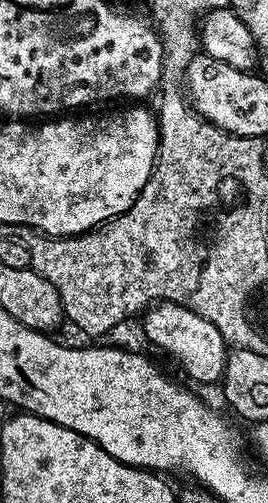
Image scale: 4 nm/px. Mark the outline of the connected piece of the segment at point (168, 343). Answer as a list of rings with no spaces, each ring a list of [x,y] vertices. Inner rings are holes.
[[[158,302],[144,313],[145,336],[157,348],[162,348],[169,356],[174,356],[181,363],[181,368],[193,380],[201,384],[213,384],[225,375],[225,357],[227,345],[223,334],[207,322],[207,318],[199,318],[187,306],[172,302]]]

